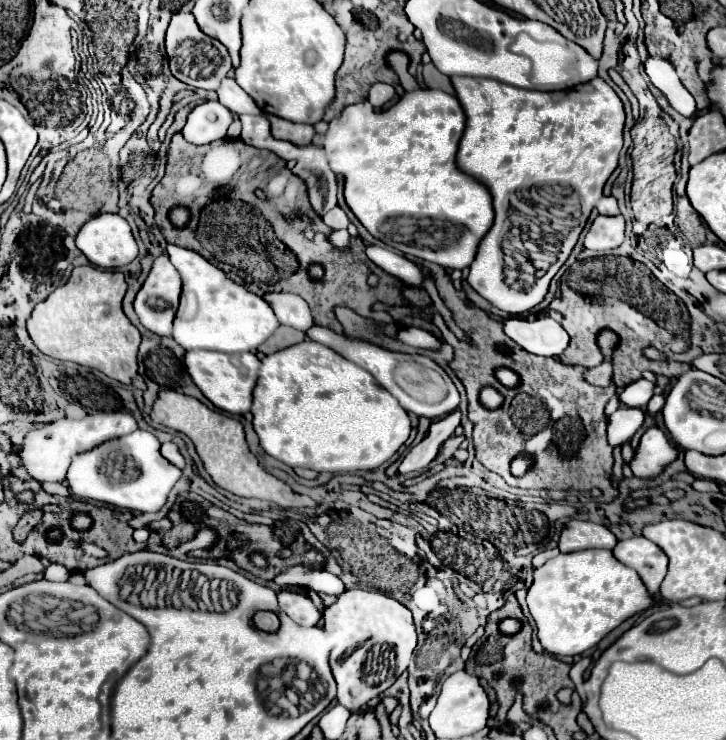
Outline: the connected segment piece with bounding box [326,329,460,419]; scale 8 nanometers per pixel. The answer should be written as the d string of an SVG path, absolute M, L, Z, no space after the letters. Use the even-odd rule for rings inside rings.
M326 329L326 347L330 347L332 351L340 353L342 357L354 361L356 365L360 365L362 369L372 373L398 399L398 403L406 411L412 411L418 417L440 419L440 417L450 415L454 409L458 409L458 403L460 403L458 389L454 387L452 379L448 377L448 373L436 361L432 361L426 355L418 355L418 353L416 355L408 355L408 353L388 351L388 349L378 347L374 343L348 337L348 335L336 333L332 329ZM408 367L412 367L412 371L408 371ZM434 373L436 373L436 377L430 377Z

